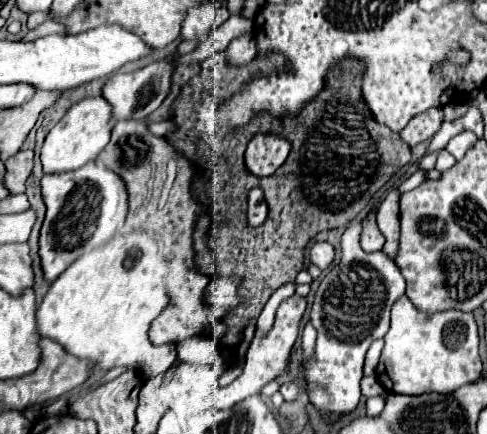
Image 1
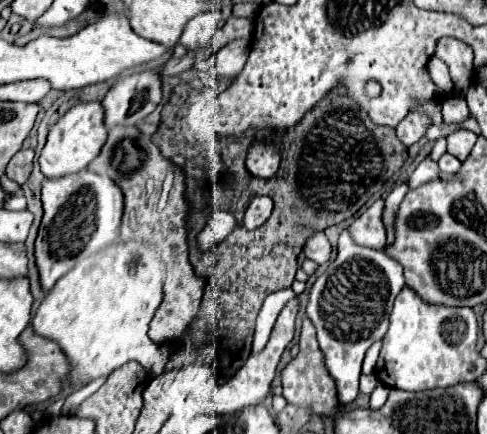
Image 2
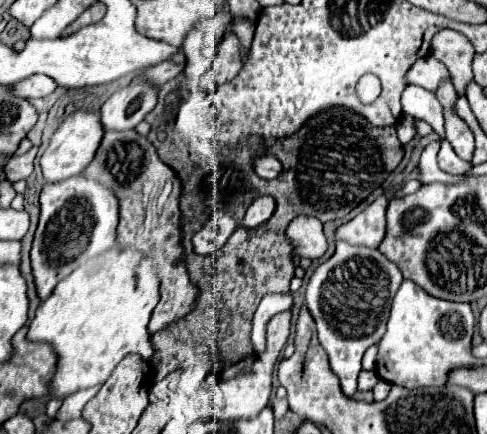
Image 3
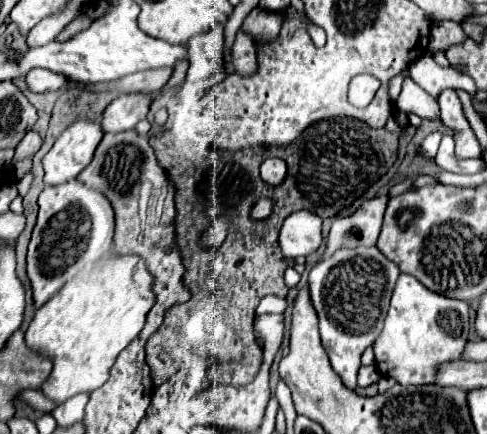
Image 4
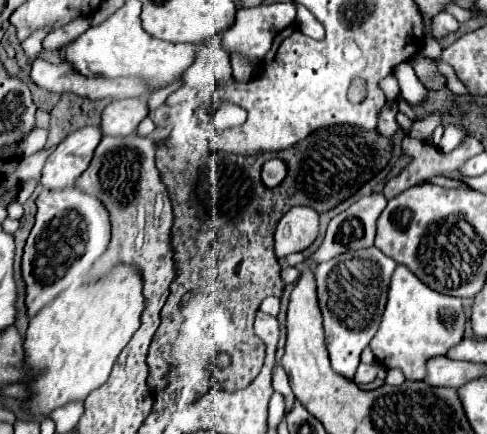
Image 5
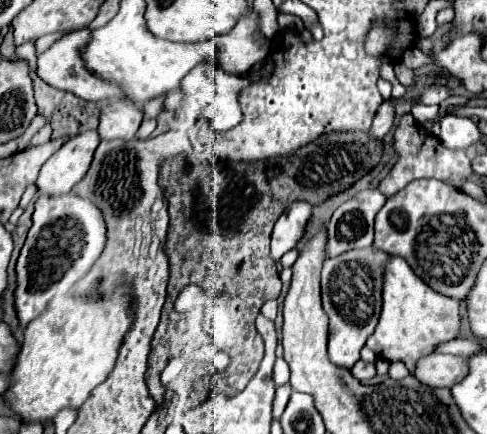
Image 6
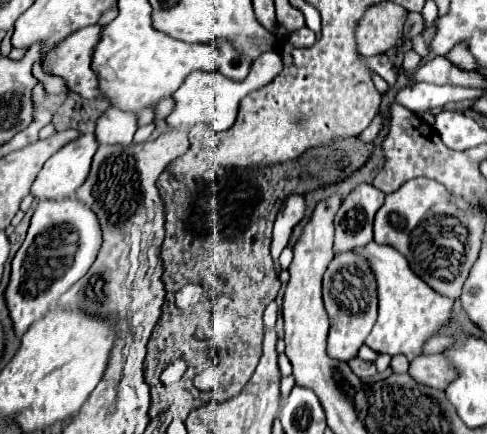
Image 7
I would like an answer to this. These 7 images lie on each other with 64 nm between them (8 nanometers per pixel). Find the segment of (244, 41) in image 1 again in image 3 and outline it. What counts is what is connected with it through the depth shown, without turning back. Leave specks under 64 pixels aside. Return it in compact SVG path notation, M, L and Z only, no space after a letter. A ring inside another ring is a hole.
M226 34L226 38L220 42L220 48L216 48L216 66L212 66L216 82L218 84L230 82L232 76L240 72L240 68L242 68L240 40L234 34Z

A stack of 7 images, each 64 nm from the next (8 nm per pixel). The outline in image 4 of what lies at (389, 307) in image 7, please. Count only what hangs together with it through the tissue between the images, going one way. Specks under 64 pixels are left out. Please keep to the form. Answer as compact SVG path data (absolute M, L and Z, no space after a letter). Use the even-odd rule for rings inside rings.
M400 274L396 282L384 330L374 342L376 368L382 376L394 378L398 384L422 386L434 384L436 372L444 362L460 360L468 342L470 316L468 304L428 292L414 276Z

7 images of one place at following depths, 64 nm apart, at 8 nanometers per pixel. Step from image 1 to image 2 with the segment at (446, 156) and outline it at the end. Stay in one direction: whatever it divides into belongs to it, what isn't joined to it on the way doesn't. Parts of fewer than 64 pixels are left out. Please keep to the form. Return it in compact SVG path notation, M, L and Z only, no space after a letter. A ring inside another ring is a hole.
M444 153L438 161L440 170L446 174L455 174L460 169L462 163L449 153Z

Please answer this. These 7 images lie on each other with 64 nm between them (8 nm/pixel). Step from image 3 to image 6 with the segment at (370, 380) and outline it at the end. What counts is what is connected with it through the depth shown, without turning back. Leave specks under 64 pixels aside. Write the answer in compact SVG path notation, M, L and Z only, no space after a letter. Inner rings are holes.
M358 360L358 362L354 364L354 368L352 368L352 376L358 378L360 382L362 382L362 380L370 380L370 378L376 376L376 368L374 368L374 364L364 364L362 360Z

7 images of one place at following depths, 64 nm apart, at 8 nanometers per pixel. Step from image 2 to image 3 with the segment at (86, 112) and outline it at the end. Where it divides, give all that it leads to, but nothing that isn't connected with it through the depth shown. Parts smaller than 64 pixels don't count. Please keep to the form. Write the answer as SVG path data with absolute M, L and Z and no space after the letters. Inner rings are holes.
M76 110L70 116L66 116L60 124L60 128L56 128L56 132L50 138L48 148L44 150L42 158L40 158L40 166L42 166L42 174L46 178L46 182L60 182L66 180L68 176L76 176L80 174L94 158L100 142L104 136L104 128L100 124L100 114L92 112L92 110Z

